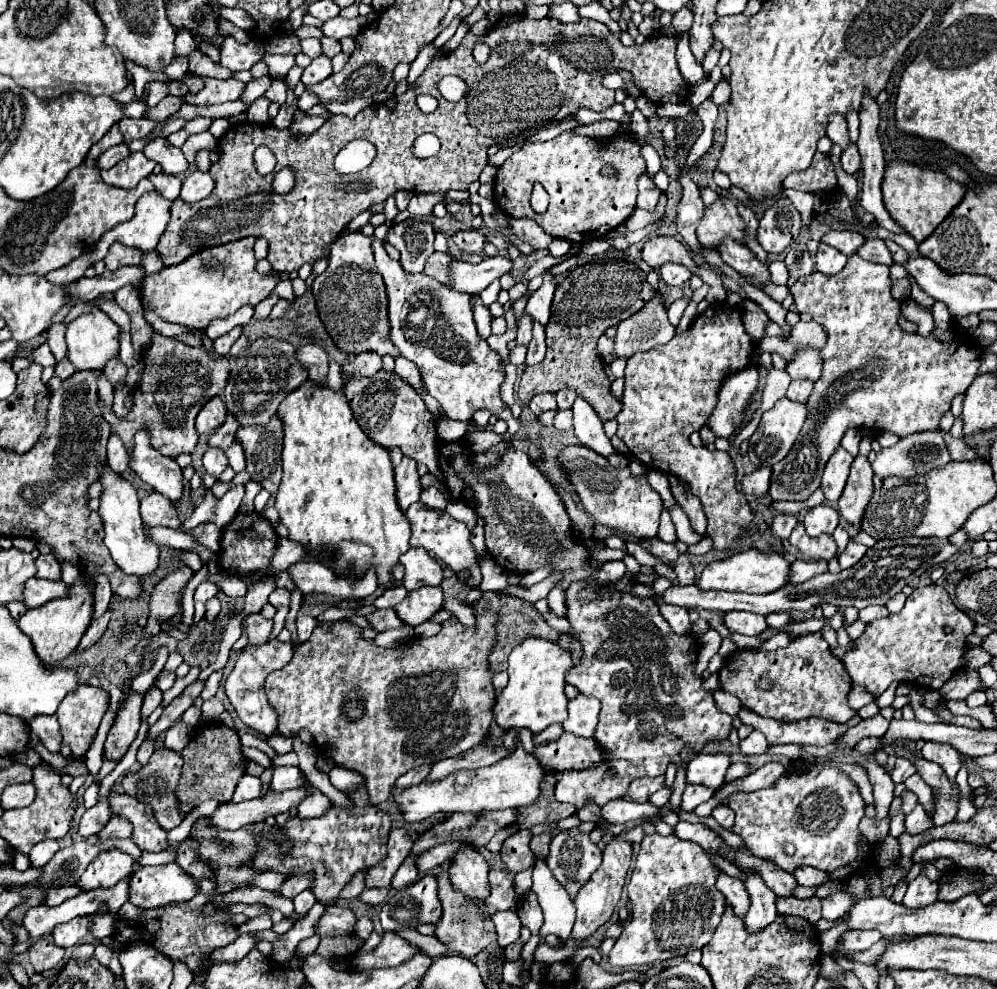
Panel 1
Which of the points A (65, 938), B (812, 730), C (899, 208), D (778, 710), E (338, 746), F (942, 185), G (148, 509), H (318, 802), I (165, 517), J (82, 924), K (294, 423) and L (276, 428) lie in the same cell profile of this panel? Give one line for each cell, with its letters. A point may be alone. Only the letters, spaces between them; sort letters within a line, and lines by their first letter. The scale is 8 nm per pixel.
A J
B
C F
D
E
G I
H
K
L

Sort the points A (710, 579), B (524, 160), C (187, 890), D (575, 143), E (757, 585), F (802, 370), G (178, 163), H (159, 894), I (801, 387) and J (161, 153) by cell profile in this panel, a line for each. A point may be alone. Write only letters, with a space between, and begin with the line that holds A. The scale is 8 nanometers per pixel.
A E
B D
C H
F
G J
I

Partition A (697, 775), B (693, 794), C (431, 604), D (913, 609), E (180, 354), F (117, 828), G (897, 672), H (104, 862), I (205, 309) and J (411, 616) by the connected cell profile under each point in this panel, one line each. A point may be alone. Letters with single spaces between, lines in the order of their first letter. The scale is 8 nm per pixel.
A
B
C J
D G
E
F
H
I

